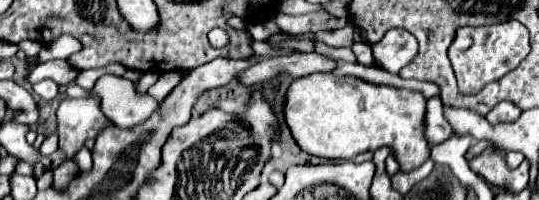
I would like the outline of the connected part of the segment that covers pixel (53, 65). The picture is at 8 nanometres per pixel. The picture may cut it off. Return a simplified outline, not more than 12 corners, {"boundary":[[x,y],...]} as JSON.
{"boundary":[[49,60],[25,76],[29,84],[51,78],[59,86],[75,80],[75,70],[67,60]]}

